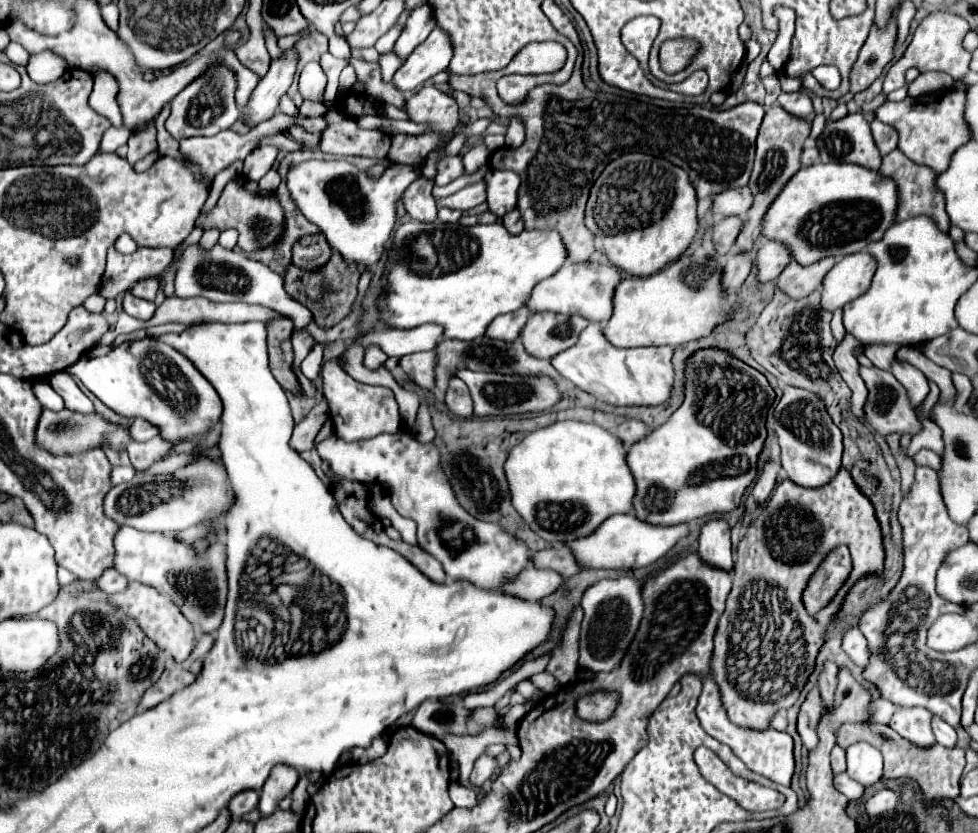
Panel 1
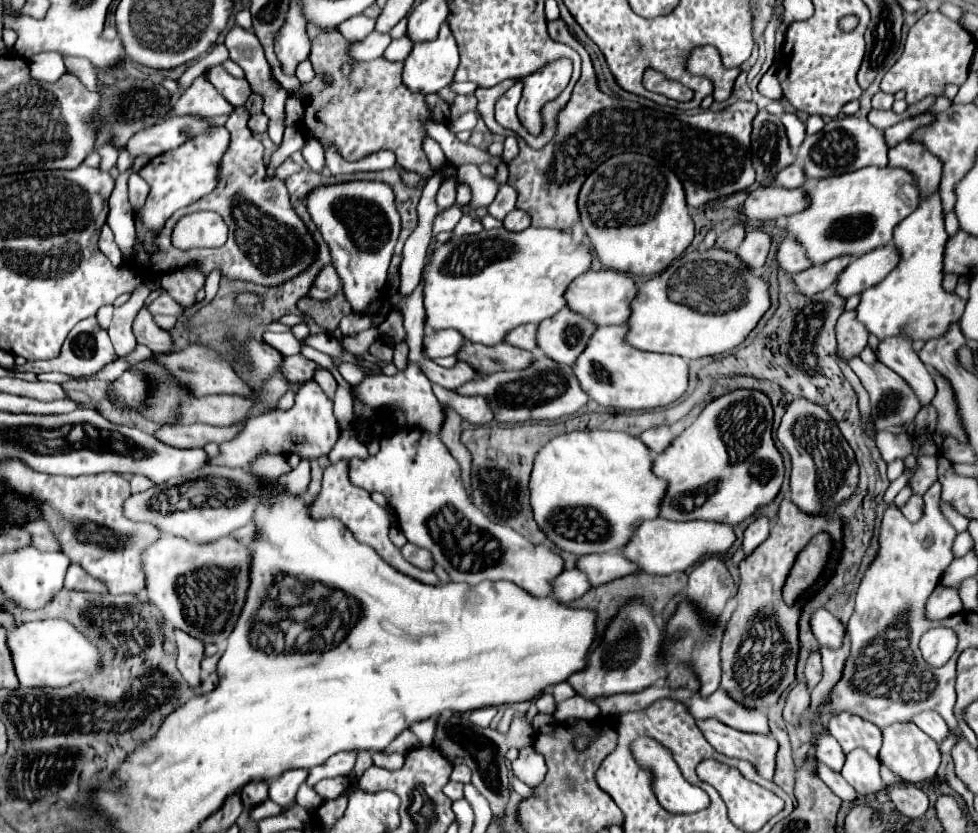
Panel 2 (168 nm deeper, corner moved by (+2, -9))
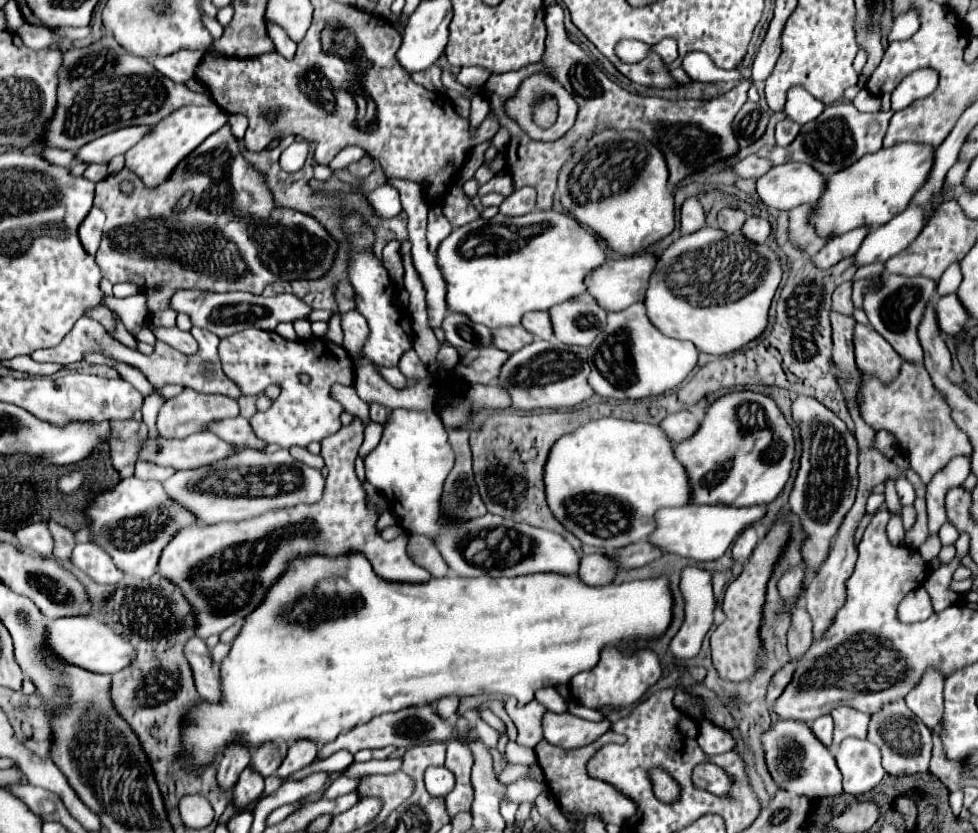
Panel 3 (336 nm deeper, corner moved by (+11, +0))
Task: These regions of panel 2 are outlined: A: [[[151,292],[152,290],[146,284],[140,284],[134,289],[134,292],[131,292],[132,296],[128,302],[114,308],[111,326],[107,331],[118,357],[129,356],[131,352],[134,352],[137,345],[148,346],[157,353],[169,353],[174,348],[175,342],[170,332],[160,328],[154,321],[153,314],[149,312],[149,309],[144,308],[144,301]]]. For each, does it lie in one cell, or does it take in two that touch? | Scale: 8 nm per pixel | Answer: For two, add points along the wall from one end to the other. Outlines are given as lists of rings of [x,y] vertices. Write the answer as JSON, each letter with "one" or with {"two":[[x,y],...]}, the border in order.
{"A":{"two":[[143,306],[132,322],[132,330],[138,344]]}}

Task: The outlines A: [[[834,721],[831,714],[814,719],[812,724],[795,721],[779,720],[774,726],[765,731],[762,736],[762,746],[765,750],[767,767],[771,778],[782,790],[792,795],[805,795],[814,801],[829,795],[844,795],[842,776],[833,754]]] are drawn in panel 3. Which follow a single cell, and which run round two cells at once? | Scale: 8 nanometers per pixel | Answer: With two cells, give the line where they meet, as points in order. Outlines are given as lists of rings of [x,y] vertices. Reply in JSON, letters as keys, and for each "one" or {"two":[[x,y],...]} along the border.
{"A":{"two":[[810,724],[810,731],[815,737],[831,749]]}}

